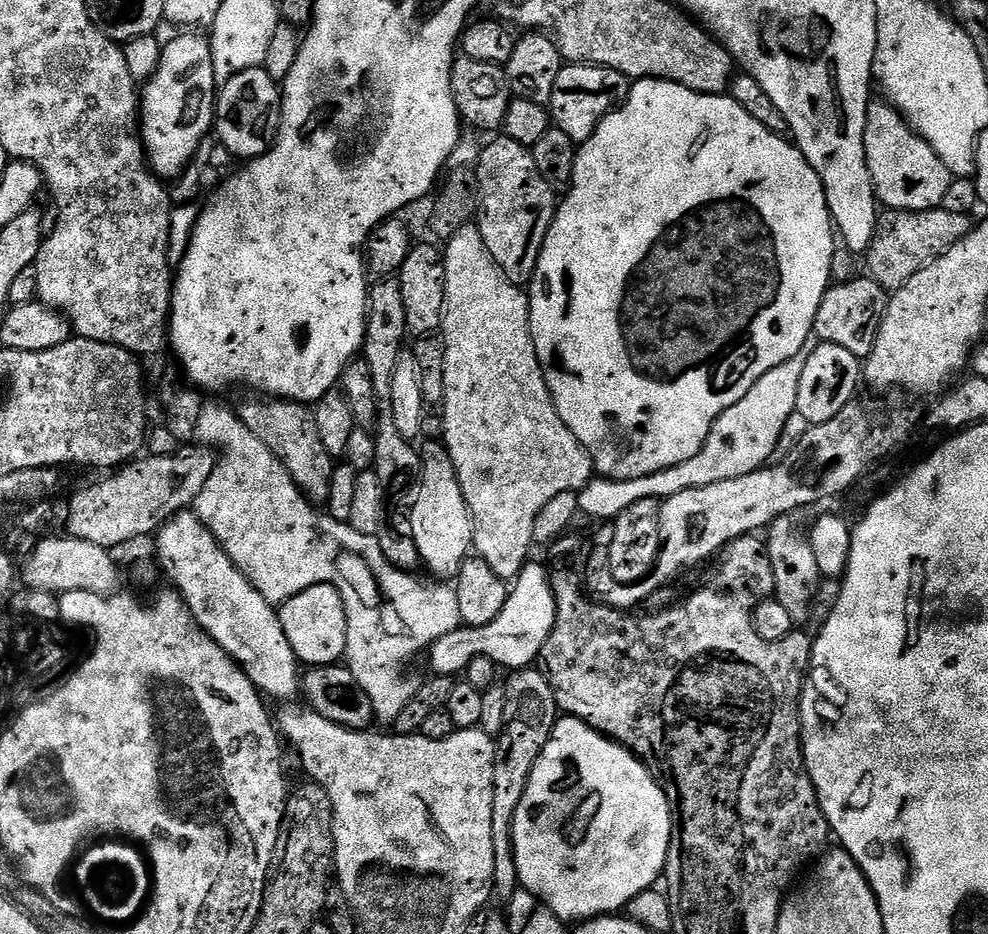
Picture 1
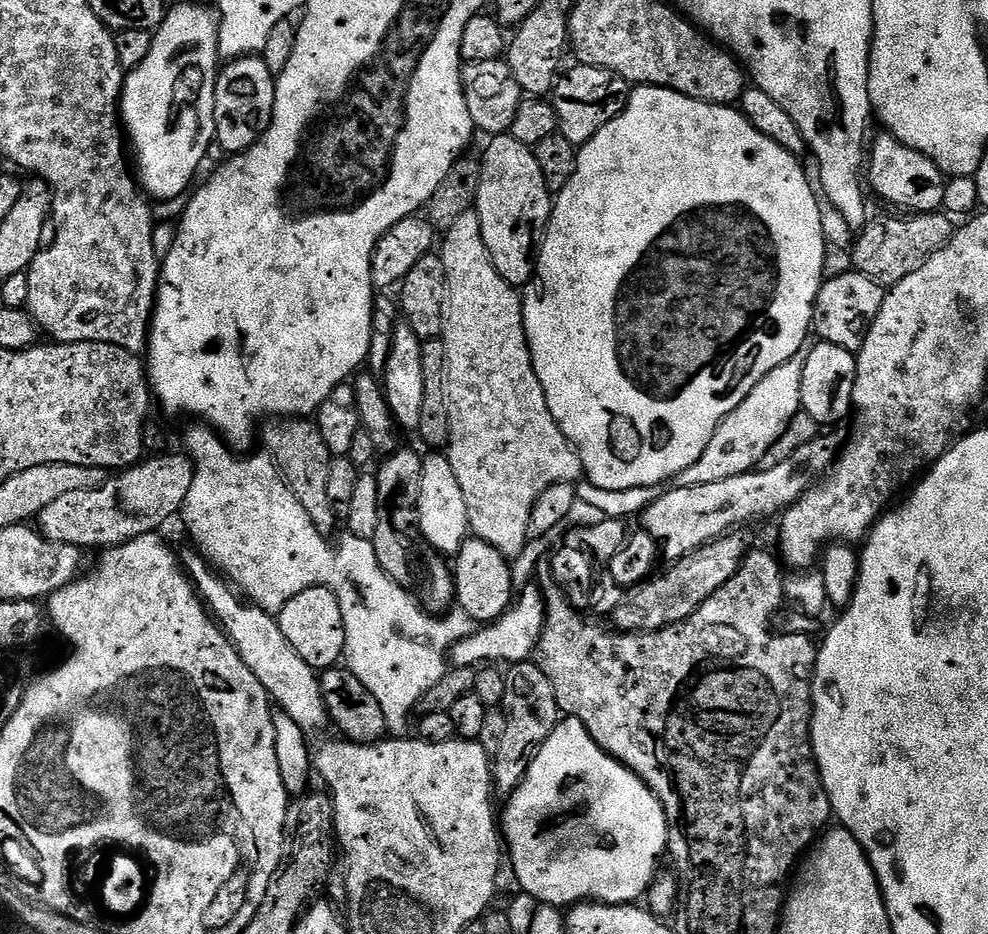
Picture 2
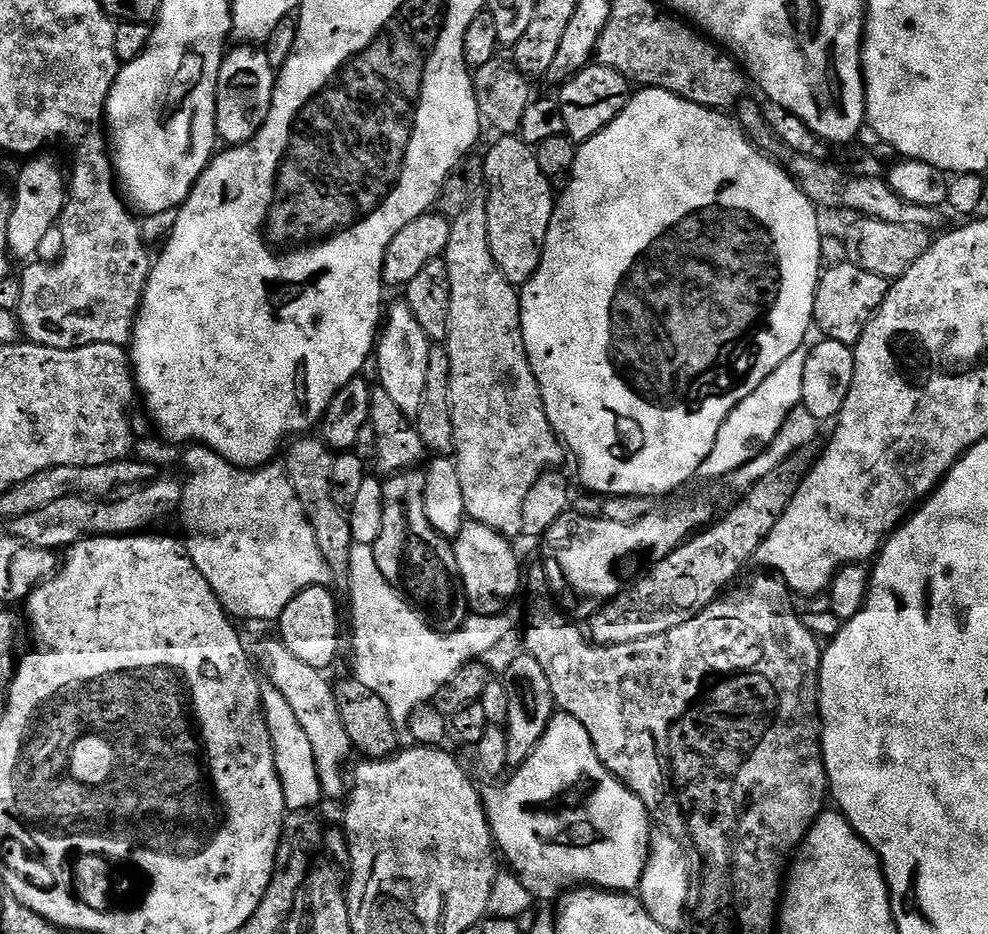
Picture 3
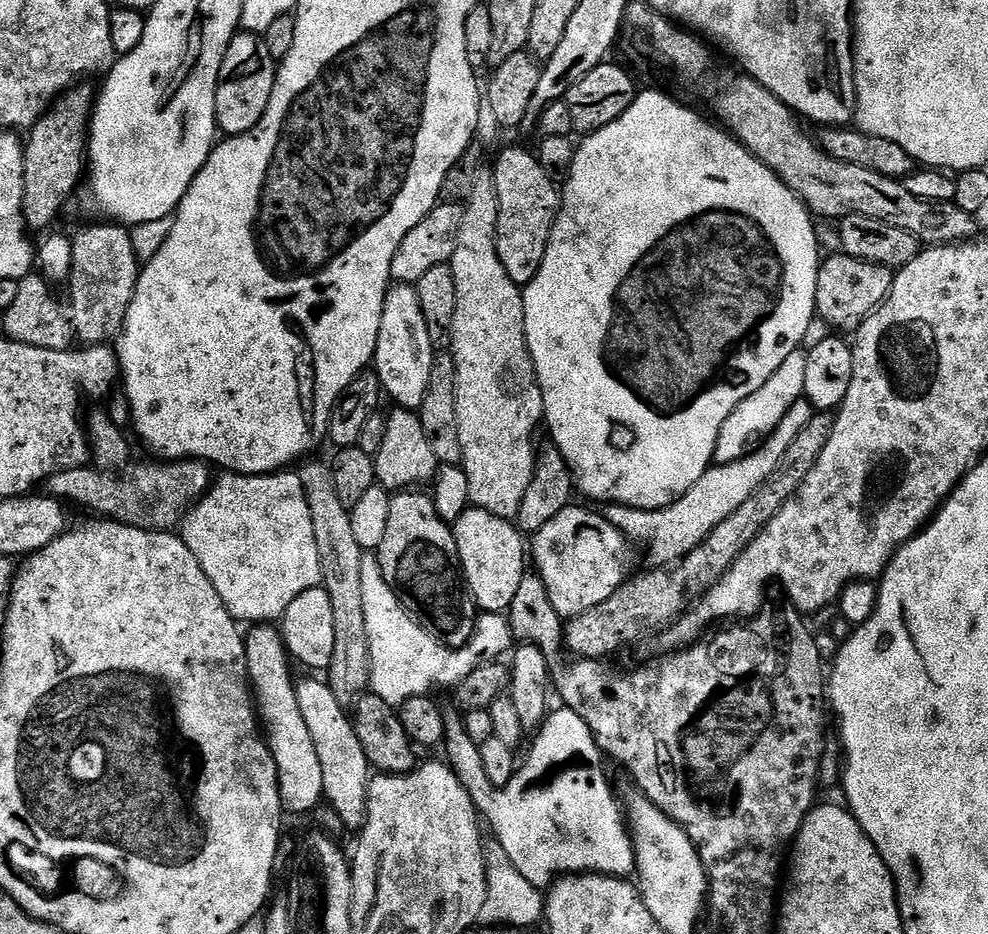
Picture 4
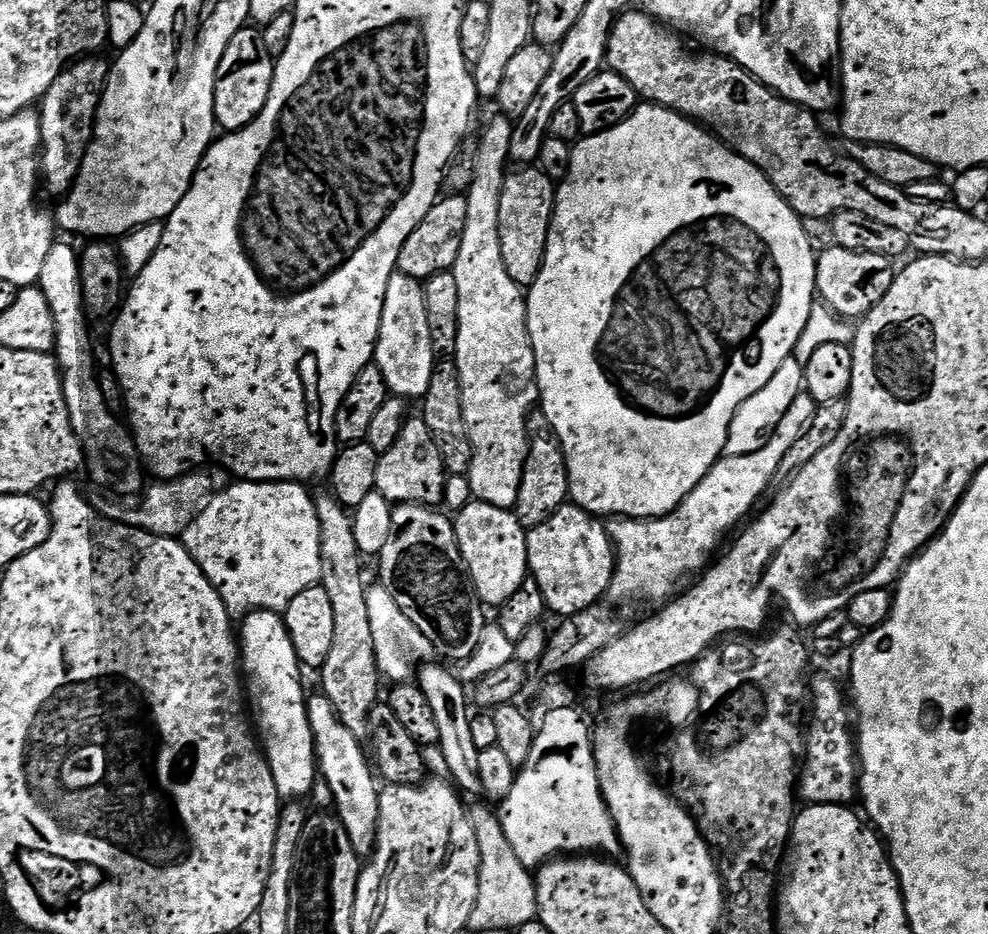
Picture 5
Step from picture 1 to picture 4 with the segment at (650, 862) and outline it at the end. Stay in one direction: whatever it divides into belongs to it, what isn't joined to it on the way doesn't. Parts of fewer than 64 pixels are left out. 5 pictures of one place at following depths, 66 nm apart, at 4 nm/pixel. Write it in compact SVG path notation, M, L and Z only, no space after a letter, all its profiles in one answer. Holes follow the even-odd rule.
M560 706L556 709L549 711L548 715L544 717L543 724L538 729L538 735L535 737L536 745L533 746L532 752L536 755L536 761L532 764L532 769L528 772L528 792L512 792L508 788L494 788L492 783L486 778L486 770L482 770L482 758L480 757L480 749L474 742L470 742L470 738L464 729L464 721L459 715L451 716L445 715L445 736L442 743L442 751L444 750L446 763L451 768L452 773L458 778L458 782L462 782L462 786L466 790L466 794L470 794L472 804L476 807L477 813L492 827L495 843L500 844L502 849L506 850L507 857L514 864L518 873L526 878L527 882L533 884L536 889L544 890L551 885L552 881L569 874L595 874L597 876L618 876L621 878L628 878L633 875L636 866L636 851L632 845L632 833L629 825L626 823L626 812L616 801L616 796L612 793L612 788L608 785L608 780L604 777L604 768L600 765L602 761L602 753L598 745L596 745L595 738L592 737L590 726L586 726L586 722L582 722L582 718L578 714L574 714L570 709Z

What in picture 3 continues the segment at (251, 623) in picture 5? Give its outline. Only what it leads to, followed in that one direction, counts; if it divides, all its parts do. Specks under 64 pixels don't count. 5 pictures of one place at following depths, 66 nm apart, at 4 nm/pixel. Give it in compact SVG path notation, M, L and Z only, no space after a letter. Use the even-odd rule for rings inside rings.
M265 683L260 690L266 726L270 730L270 742L274 750L274 766L282 782L284 807L288 812L306 812L315 809L316 803L322 800L318 762L314 762L314 746L310 746L308 735L302 730L294 710L286 703L286 698L278 694L276 687Z

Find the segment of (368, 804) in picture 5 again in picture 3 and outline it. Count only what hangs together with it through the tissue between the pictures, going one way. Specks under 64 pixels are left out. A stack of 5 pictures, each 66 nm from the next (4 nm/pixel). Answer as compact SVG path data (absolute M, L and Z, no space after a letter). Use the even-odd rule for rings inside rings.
M278 638L261 642L258 664L262 672L262 667L264 667L263 675L267 683L274 685L278 694L282 694L282 698L286 698L286 703L293 708L298 723L308 735L310 746L314 746L314 762L318 762L321 793L327 799L329 796L332 800L343 801L346 796L348 759L354 756L354 749L350 742L350 734L346 734L346 726L342 726L342 714L338 714L338 702L333 681L328 681L324 677L327 675L321 669L306 666L306 662L300 661Z

